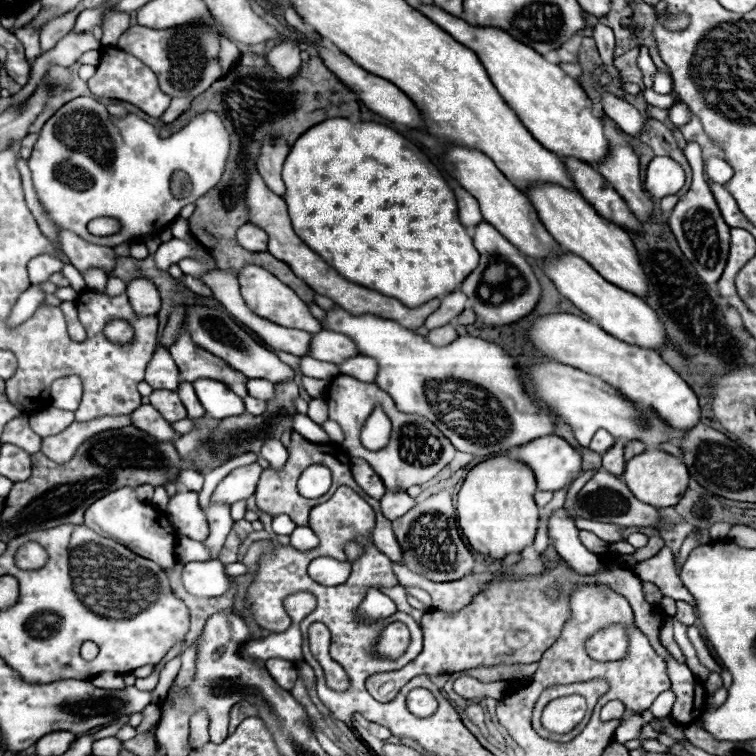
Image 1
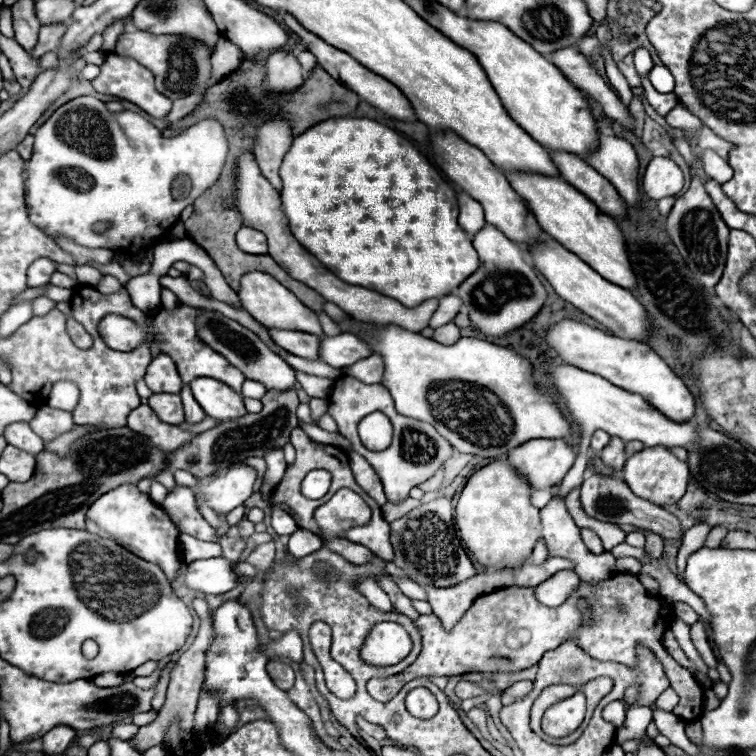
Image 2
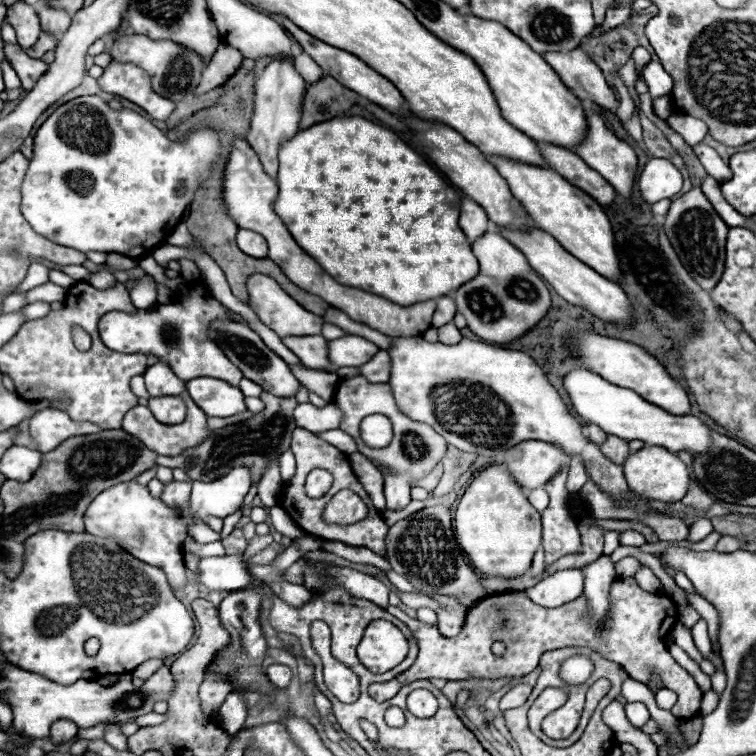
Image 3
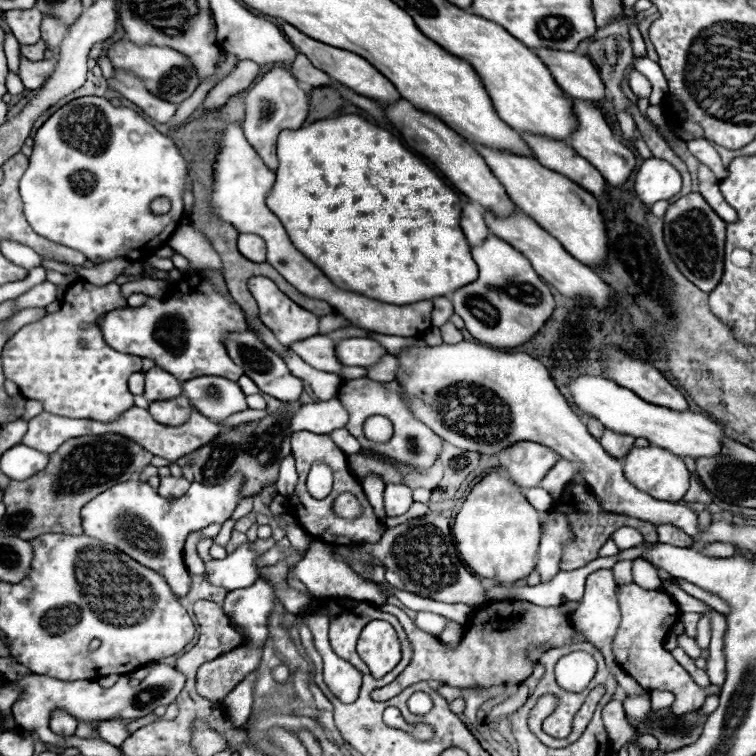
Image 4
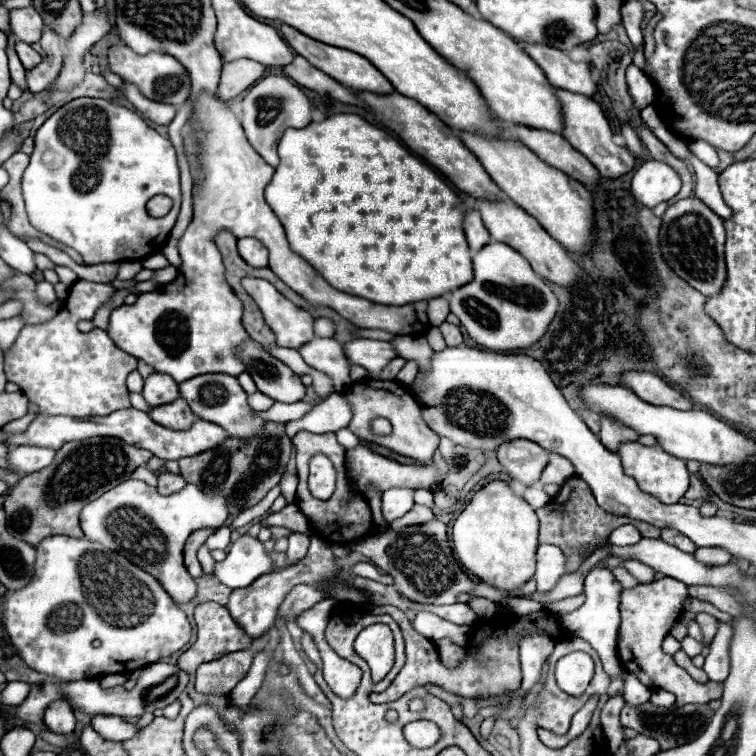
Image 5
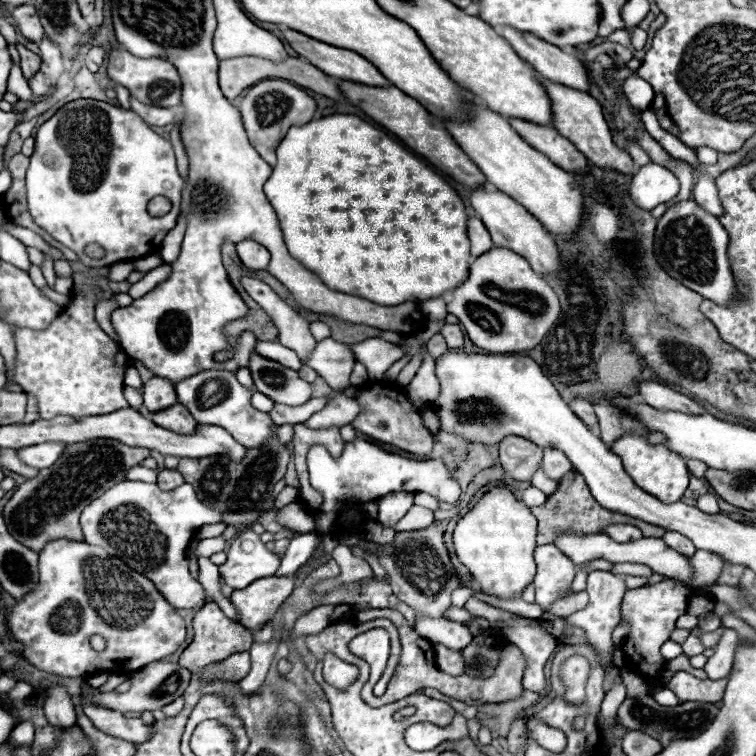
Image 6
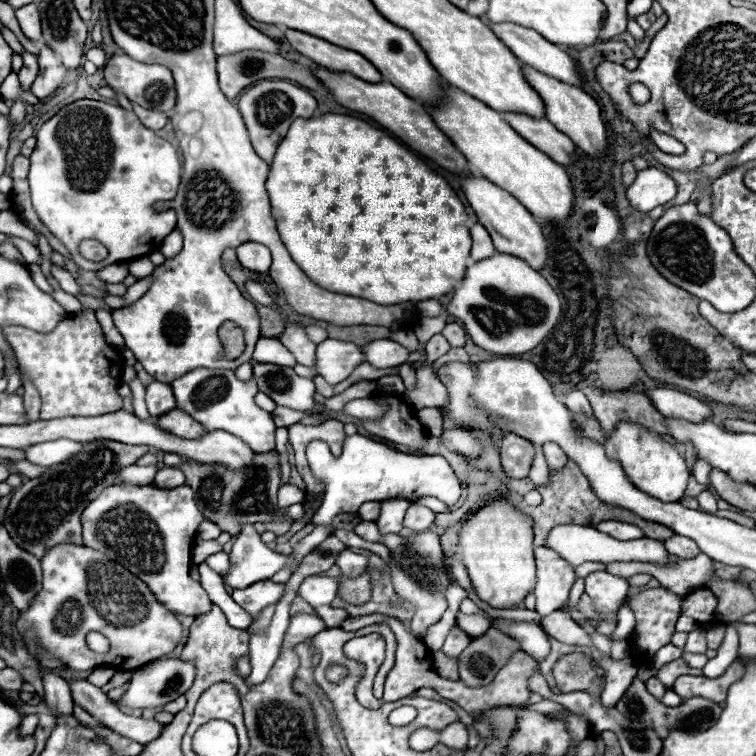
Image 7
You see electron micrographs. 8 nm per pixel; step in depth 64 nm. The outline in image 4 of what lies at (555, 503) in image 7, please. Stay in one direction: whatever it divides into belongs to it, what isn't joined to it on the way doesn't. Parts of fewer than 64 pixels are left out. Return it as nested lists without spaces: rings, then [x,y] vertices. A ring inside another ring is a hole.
[[[570,482],[564,488],[564,492],[562,492],[562,496],[560,496],[558,504],[556,504],[556,510],[560,510],[560,512],[566,514],[568,526],[572,530],[572,542],[564,544],[564,554],[562,554],[560,570],[576,570],[576,568],[586,566],[594,558],[598,558],[598,550],[606,544],[606,540],[612,536],[612,532],[618,530],[618,528],[622,528],[622,526],[632,526],[632,528],[640,530],[646,542],[658,542],[658,534],[656,534],[656,526],[654,524],[642,522],[642,520],[636,520],[636,518],[630,518],[630,516],[616,516],[612,512],[604,512],[598,506],[594,494],[590,492],[590,488],[586,484],[574,484],[574,482]]]

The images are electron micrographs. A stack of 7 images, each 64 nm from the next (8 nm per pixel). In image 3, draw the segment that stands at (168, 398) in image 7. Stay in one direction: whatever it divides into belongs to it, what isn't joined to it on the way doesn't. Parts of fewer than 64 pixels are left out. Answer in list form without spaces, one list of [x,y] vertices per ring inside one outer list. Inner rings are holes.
[[[156,362],[144,372],[146,378],[146,388],[150,398],[156,398],[156,394],[182,394],[184,392],[184,382],[174,376],[174,372],[168,368],[164,362]]]

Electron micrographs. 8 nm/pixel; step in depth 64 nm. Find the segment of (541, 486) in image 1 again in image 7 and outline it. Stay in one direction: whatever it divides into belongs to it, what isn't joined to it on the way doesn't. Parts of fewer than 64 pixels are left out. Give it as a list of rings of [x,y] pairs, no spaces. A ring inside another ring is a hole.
[[[506,434],[502,440],[502,470],[510,478],[526,478],[532,458],[534,458],[534,448],[528,440],[516,436],[516,434]]]

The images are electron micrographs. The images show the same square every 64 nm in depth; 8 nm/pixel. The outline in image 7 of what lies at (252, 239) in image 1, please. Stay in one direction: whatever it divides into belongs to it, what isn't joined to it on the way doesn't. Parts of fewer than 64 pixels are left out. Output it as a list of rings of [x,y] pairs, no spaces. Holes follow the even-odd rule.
[[[244,242],[242,246],[236,248],[236,254],[238,254],[238,260],[244,268],[252,270],[252,272],[258,272],[258,274],[266,274],[270,270],[270,264],[272,264],[272,258],[270,258],[270,250],[262,244],[256,244],[256,242]]]

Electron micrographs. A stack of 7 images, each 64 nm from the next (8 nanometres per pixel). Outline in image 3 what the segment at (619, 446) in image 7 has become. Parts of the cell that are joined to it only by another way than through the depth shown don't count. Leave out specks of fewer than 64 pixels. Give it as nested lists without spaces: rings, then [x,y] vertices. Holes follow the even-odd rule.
[[[642,448],[634,454],[630,454],[626,458],[624,466],[624,476],[626,482],[632,490],[636,490],[638,494],[644,494],[652,500],[660,500],[660,502],[678,502],[684,498],[686,490],[688,490],[688,482],[690,482],[690,472],[686,468],[686,464],[678,458],[678,454],[668,452],[664,448]]]

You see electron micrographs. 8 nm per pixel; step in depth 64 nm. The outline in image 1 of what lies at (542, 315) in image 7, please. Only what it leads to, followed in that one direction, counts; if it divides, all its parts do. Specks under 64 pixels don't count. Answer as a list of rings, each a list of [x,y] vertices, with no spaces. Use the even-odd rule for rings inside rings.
[[[482,222],[476,228],[474,246],[480,252],[480,264],[460,286],[468,298],[466,308],[474,310],[476,318],[482,320],[488,328],[508,326],[528,316],[536,308],[542,294],[540,282],[528,260],[488,222]]]

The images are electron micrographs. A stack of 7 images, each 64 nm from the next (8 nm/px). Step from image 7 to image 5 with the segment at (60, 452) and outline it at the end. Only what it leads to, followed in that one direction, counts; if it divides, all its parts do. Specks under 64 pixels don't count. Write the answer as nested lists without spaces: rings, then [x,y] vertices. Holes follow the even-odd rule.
[[[16,446],[10,452],[10,472],[16,472],[20,476],[38,472],[52,464],[54,450],[50,448],[38,448],[38,446]]]

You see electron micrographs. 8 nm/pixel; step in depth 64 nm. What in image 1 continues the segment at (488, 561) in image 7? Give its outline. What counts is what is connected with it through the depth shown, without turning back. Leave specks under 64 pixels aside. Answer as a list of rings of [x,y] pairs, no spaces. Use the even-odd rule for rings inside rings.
[[[494,456],[474,466],[462,490],[458,492],[458,524],[468,546],[486,560],[504,560],[508,554],[520,554],[534,542],[538,532],[538,506],[534,502],[536,480],[528,466],[508,456]]]

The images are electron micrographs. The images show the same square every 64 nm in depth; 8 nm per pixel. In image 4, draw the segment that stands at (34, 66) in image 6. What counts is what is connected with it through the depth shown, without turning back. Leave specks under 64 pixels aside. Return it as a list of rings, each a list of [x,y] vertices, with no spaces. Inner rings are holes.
[[[40,40],[38,44],[32,44],[32,46],[22,46],[20,44],[20,54],[32,62],[36,60],[42,60],[44,58],[44,50],[46,50],[46,44]]]

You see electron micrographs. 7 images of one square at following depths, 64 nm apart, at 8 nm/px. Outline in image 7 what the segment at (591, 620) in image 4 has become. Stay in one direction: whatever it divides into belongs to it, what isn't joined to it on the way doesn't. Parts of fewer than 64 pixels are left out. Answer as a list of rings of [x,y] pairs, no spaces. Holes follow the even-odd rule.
[[[604,570],[588,574],[584,582],[586,582],[586,594],[594,600],[596,612],[600,614],[618,612],[630,588],[626,578],[616,578]]]

